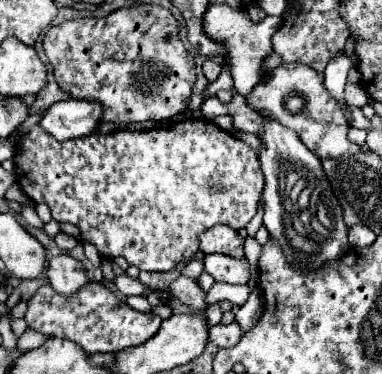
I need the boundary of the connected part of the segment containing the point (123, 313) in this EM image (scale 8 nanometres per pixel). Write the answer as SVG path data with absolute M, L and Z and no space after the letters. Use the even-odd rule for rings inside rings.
M98 282L94 284L94 290L92 290L92 284L88 284L86 288L80 290L80 294L72 298L60 296L58 292L54 292L50 284L38 288L36 294L28 300L28 310L24 320L28 322L30 328L50 338L72 340L86 354L118 352L124 348L144 344L148 338L156 334L162 322L162 318L158 318L156 314L144 314L130 308L126 302L118 300L112 290L108 290L104 284L100 286Z

